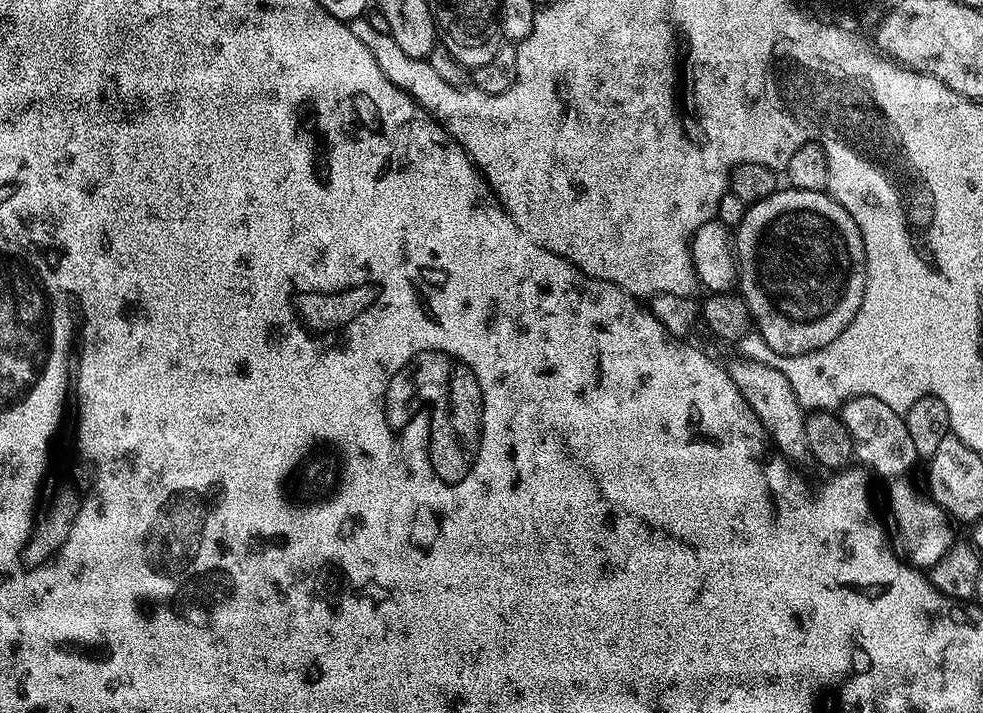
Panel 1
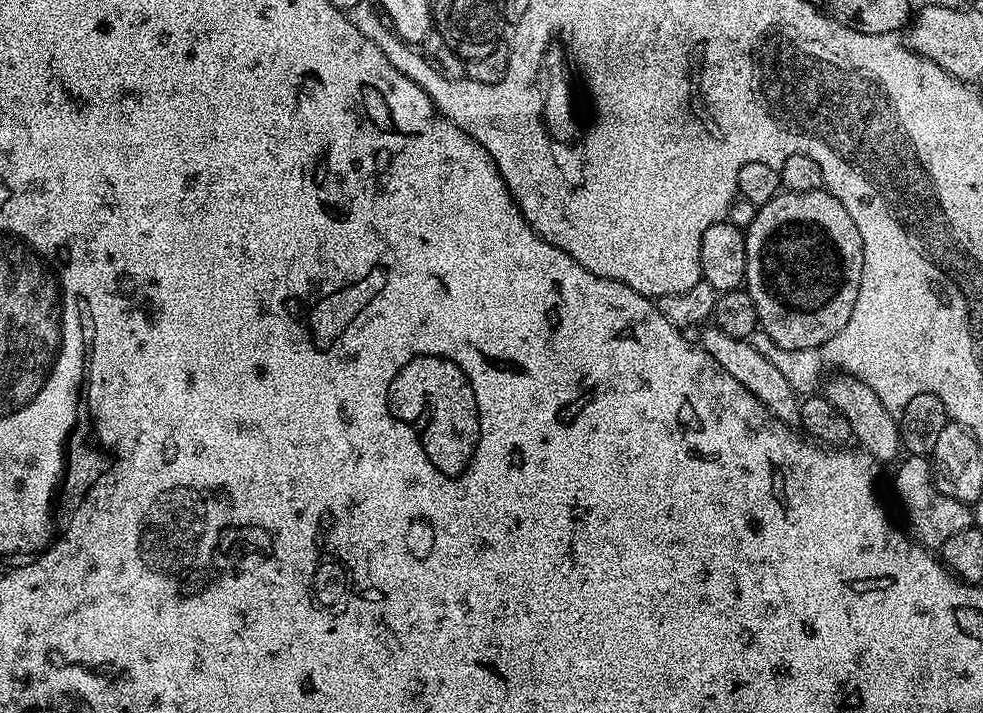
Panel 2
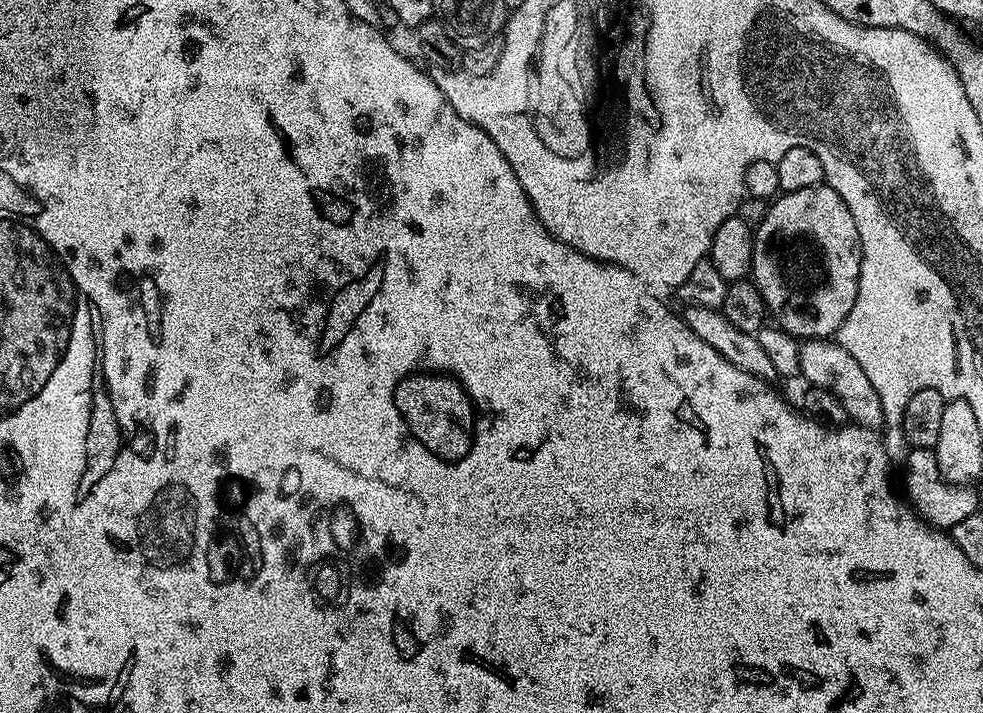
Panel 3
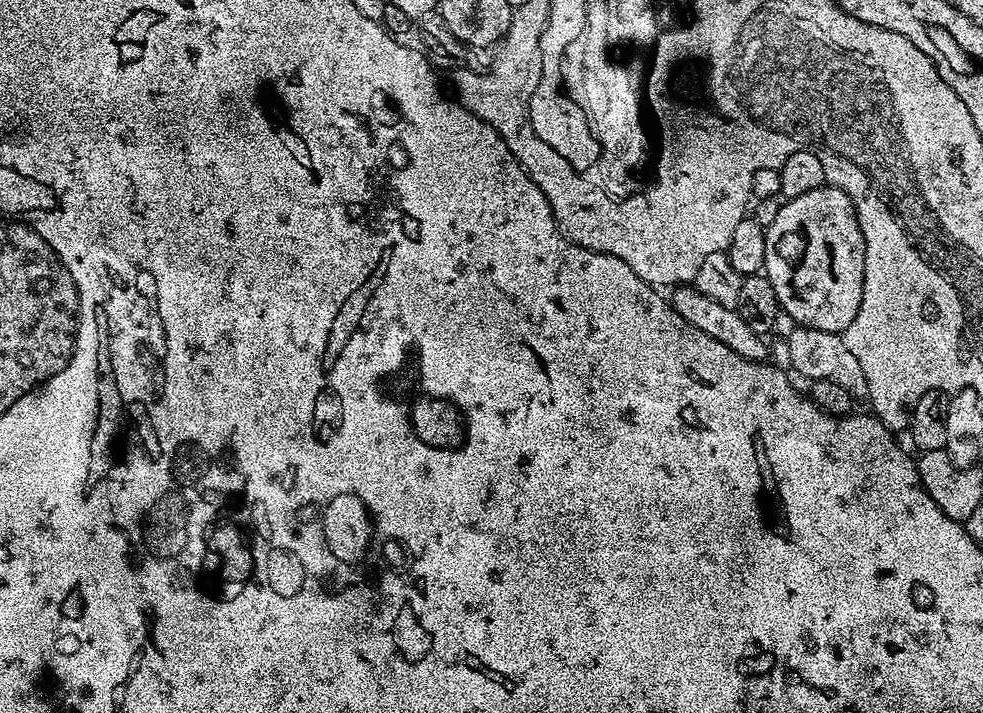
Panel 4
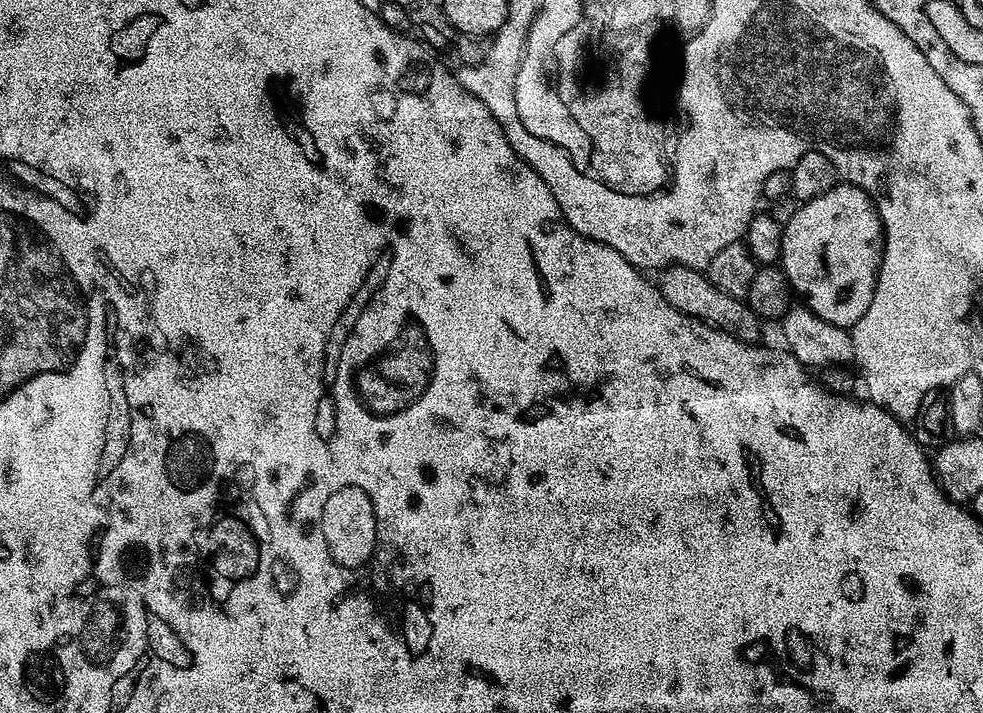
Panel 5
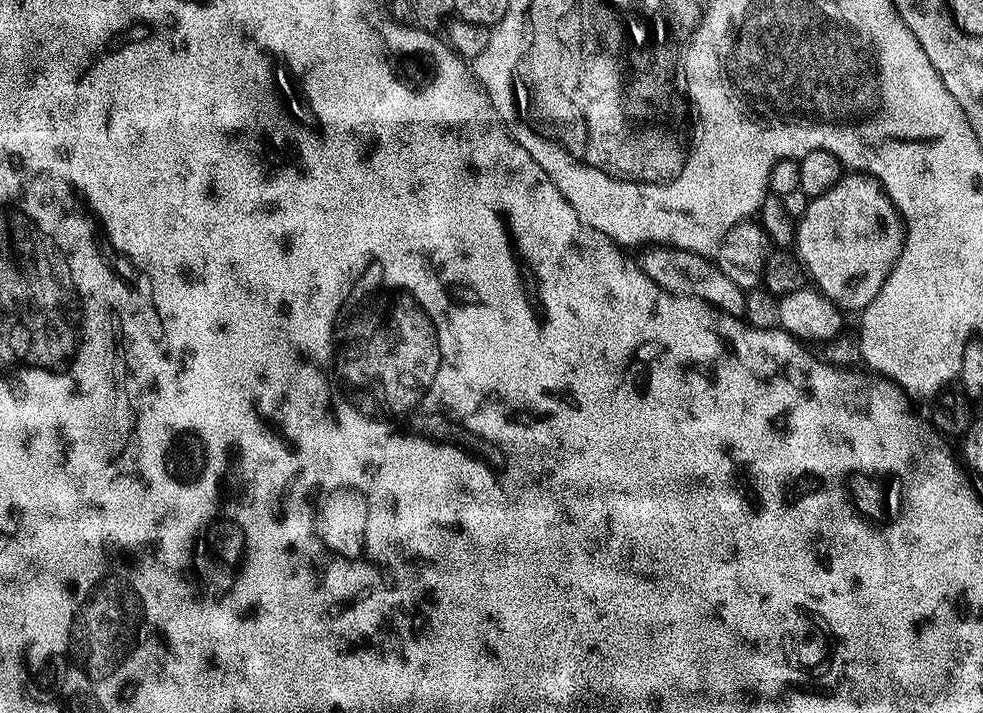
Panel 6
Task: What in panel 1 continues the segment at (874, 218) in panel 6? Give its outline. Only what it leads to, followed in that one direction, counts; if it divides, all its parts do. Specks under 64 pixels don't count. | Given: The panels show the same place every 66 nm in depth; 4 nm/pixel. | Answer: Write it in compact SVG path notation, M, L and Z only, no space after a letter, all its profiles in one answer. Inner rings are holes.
M784 186L774 194L759 200L757 204L748 205L747 214L735 229L734 245L738 261L739 295L744 298L746 306L749 307L749 314L752 316L755 331L764 339L766 346L770 346L770 350L774 350L783 356L801 356L807 352L818 350L822 346L834 342L834 338L838 338L838 334L842 334L842 330L846 330L846 326L850 326L854 314L858 314L858 310L862 306L862 294L864 293L864 282L866 279L862 234L858 230L854 218L850 218L848 211L836 200L833 200L827 191L815 192L814 190L800 190Z

